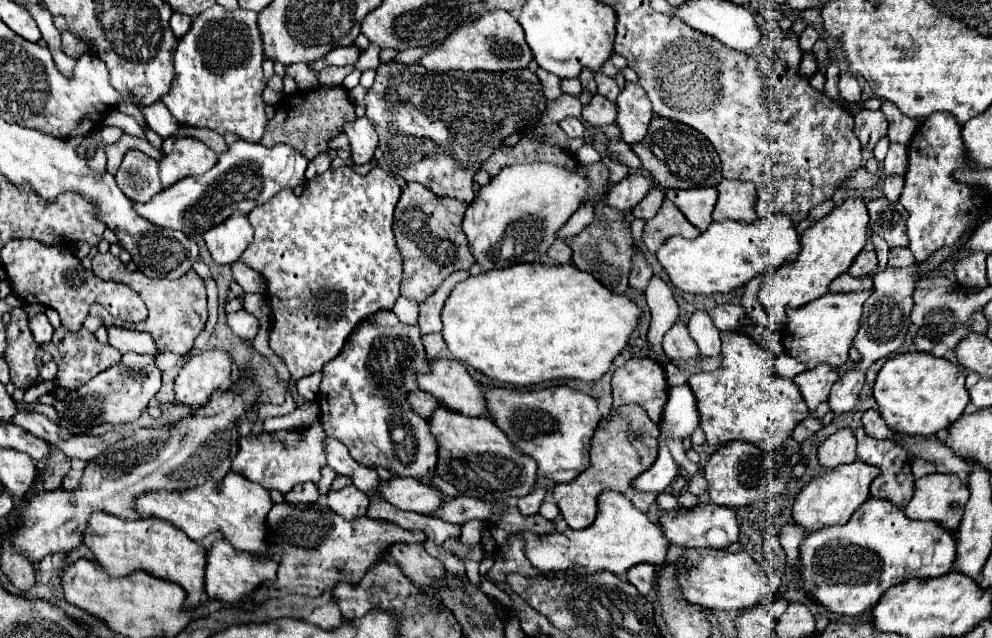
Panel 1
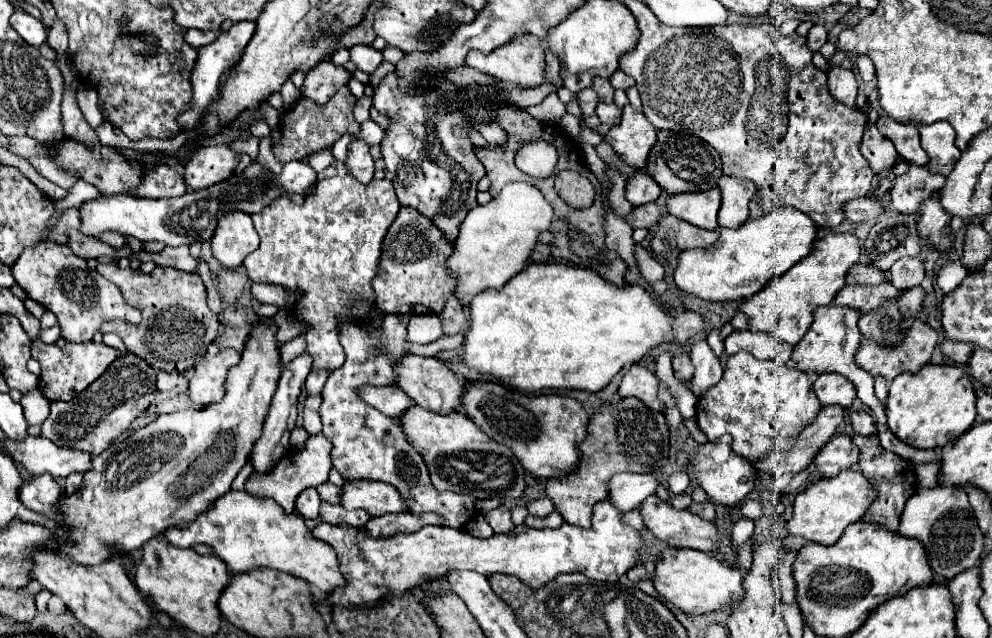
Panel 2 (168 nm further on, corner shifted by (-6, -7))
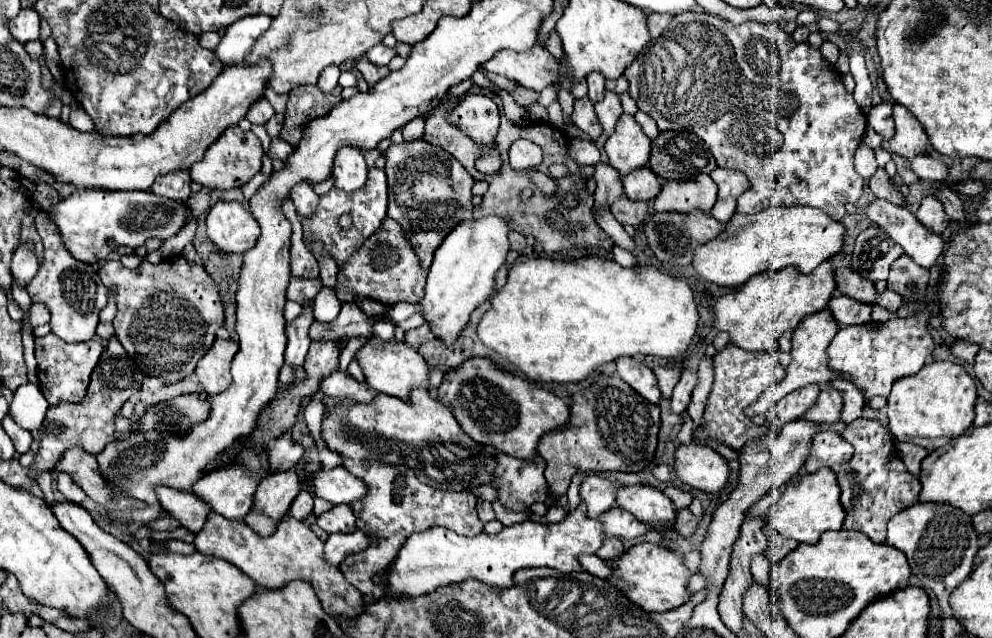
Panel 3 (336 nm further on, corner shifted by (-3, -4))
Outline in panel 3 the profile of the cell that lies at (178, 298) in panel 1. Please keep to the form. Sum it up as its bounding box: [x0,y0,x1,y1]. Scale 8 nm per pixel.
[98,255,224,385]

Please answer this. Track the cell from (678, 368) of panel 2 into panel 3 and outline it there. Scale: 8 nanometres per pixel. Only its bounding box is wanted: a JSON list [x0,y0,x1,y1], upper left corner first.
[654,369,680,399]

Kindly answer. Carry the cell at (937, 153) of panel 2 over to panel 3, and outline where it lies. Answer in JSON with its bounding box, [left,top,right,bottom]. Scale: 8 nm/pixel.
[890,105,928,157]

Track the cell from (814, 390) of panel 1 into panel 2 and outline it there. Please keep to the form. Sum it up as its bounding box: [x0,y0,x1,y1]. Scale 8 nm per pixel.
[813,372,855,408]

